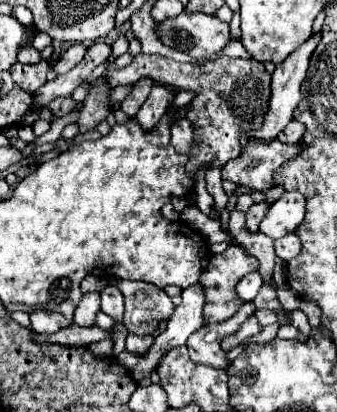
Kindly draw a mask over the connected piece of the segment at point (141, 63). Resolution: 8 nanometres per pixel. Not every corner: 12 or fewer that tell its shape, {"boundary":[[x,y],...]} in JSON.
{"boundary":[[138,54],[106,72],[196,92],[186,170],[238,158],[262,126],[272,76],[256,60],[182,64]]}

